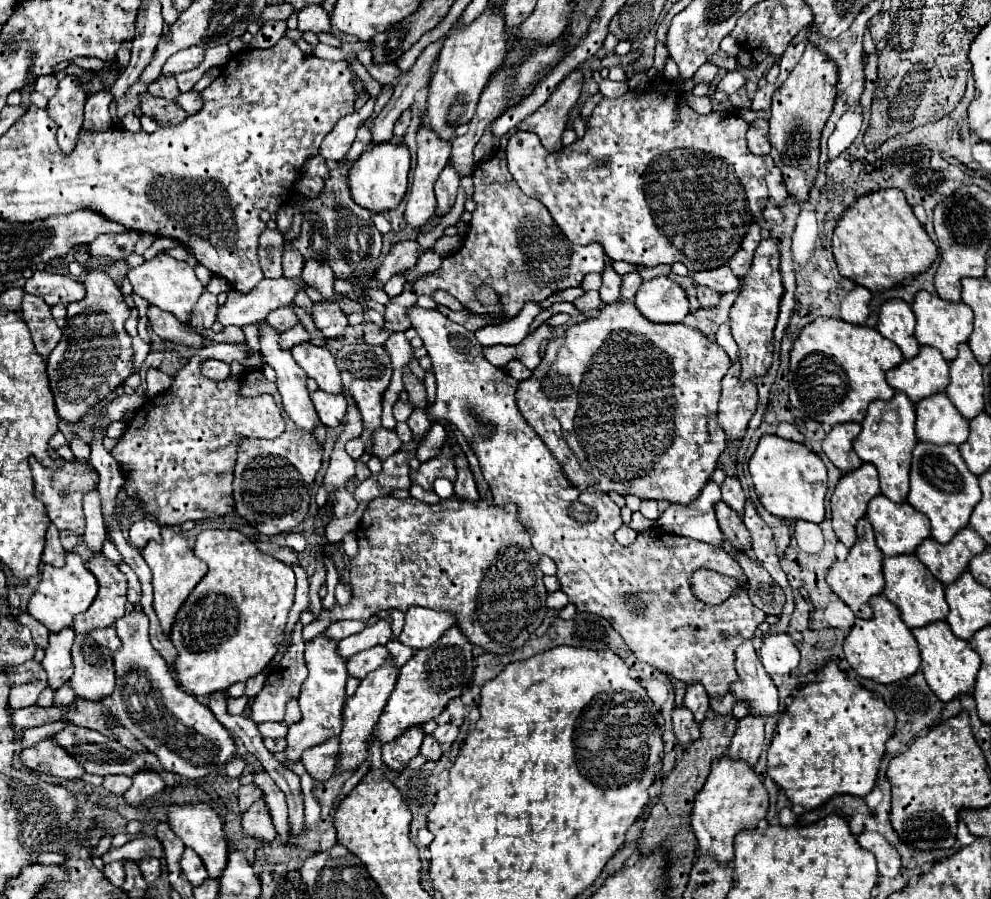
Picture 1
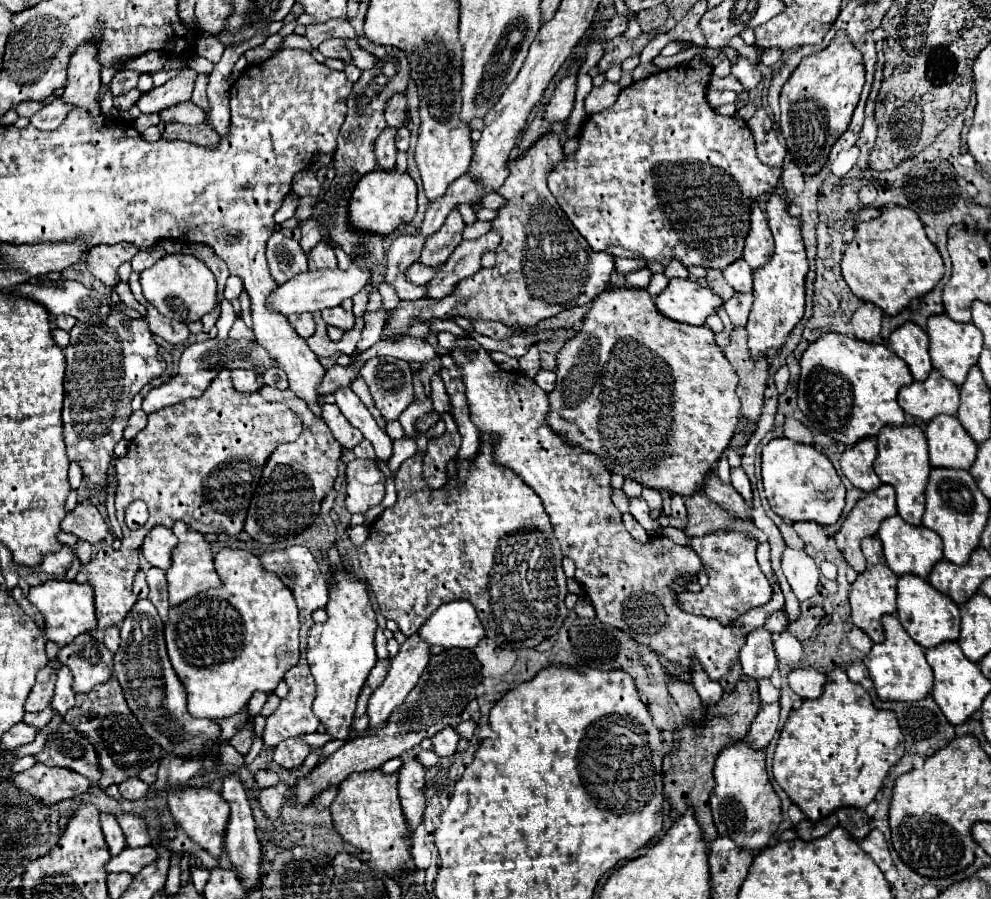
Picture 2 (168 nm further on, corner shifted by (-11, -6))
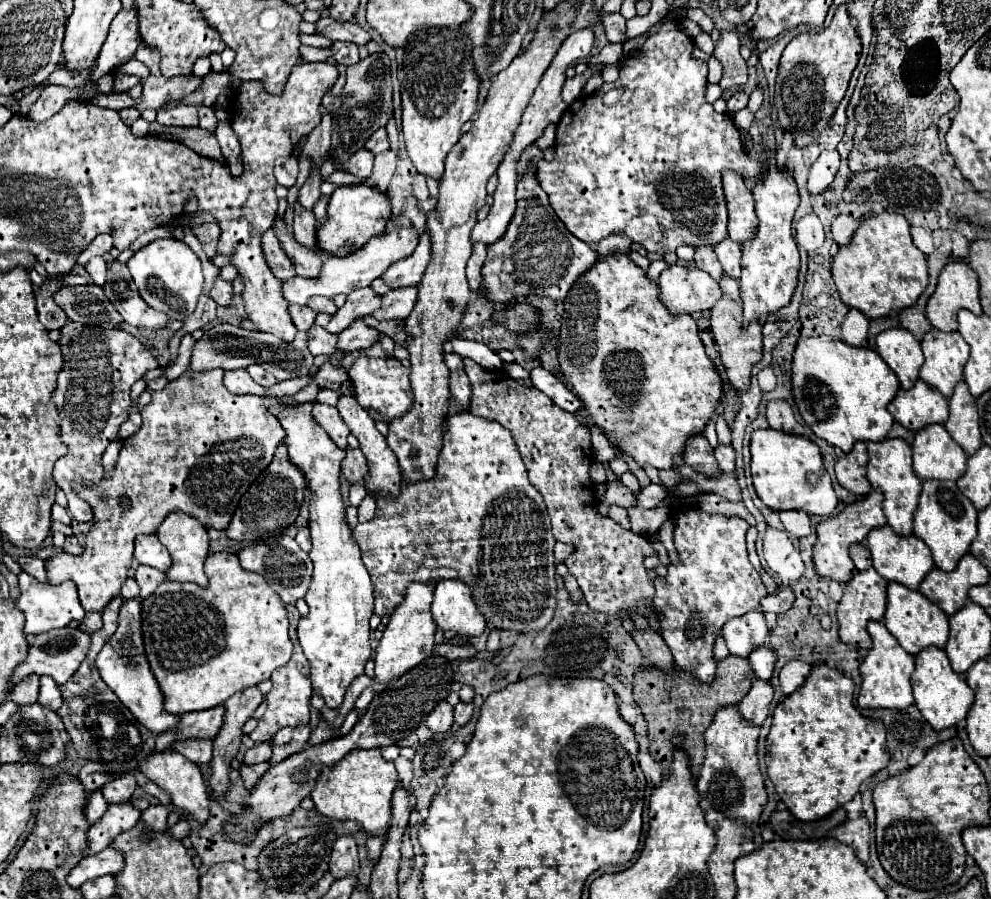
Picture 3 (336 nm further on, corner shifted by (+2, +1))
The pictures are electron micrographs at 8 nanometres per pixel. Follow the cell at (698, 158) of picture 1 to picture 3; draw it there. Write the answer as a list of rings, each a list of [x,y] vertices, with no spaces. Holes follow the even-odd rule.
[[[668,21],[660,27],[660,31],[656,35],[652,35],[638,51],[630,53],[624,61],[622,61],[622,69],[620,69],[620,77],[614,83],[604,83],[600,91],[592,93],[592,95],[582,95],[580,99],[576,99],[566,113],[562,115],[562,119],[556,125],[556,145],[554,145],[554,159],[552,161],[538,161],[536,169],[538,169],[538,181],[540,187],[548,193],[550,197],[550,205],[554,209],[554,213],[560,217],[560,221],[566,225],[566,229],[576,235],[580,241],[588,243],[588,245],[596,245],[602,239],[610,237],[610,235],[626,235],[630,237],[634,243],[640,243],[642,247],[646,247],[646,251],[652,253],[672,253],[676,251],[680,245],[690,245],[690,247],[712,247],[718,245],[722,239],[726,239],[726,225],[728,225],[728,211],[726,211],[726,197],[724,197],[724,189],[722,189],[722,173],[726,169],[738,173],[744,179],[760,179],[760,175],[764,173],[764,163],[758,159],[752,159],[740,143],[740,133],[738,127],[734,125],[732,117],[726,113],[716,113],[714,107],[710,103],[706,103],[704,99],[704,89],[706,89],[706,63],[700,59],[692,57],[692,49],[694,49],[694,41],[682,33],[678,29],[678,25],[674,21]],[[612,89],[622,89],[622,95],[618,97],[616,103],[606,105],[602,99],[608,91]]]

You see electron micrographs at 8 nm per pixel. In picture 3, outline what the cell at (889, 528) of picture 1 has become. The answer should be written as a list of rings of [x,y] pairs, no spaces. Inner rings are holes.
[[[882,525],[882,527],[874,527],[874,531],[868,533],[866,537],[868,547],[872,545],[870,553],[872,553],[872,563],[874,569],[886,579],[886,581],[898,581],[910,589],[918,589],[920,581],[926,577],[926,573],[934,567],[932,561],[932,553],[928,549],[928,545],[924,541],[920,541],[916,535],[898,535],[890,529],[890,525]]]

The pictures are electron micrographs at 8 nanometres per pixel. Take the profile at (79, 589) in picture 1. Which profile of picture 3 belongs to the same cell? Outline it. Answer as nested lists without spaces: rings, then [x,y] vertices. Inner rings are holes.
[[[20,573],[18,575],[18,585],[20,585],[20,597],[16,601],[16,607],[24,613],[24,633],[44,633],[54,627],[66,627],[72,621],[82,621],[86,611],[82,609],[76,593],[74,583],[60,583],[60,585],[50,585],[50,583],[40,583],[34,579],[30,573]]]

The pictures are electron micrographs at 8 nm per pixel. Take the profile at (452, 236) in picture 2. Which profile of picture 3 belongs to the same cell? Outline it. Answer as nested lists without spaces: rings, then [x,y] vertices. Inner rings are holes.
[[[424,231],[420,235],[420,241],[418,241],[414,253],[410,257],[404,257],[404,259],[396,261],[394,265],[390,265],[390,269],[386,269],[382,279],[390,285],[390,289],[418,285],[418,281],[422,279],[422,275],[430,263],[430,255],[432,255],[430,233]]]

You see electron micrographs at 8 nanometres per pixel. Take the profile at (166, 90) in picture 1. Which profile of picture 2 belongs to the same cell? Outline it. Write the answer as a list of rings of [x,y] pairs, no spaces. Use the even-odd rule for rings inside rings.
[[[183,102],[173,108],[167,108],[159,116],[163,122],[179,122],[179,124],[203,124],[205,122],[205,112],[197,108],[193,102]]]

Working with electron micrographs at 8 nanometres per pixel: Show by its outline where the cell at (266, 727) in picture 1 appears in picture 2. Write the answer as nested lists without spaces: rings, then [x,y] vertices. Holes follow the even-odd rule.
[[[315,732],[315,734],[307,734],[307,736],[303,736],[303,740],[311,746],[311,750],[315,750],[315,748],[321,748],[321,746],[325,746],[327,742],[331,742],[333,736],[327,736],[327,734],[319,734],[319,732]]]

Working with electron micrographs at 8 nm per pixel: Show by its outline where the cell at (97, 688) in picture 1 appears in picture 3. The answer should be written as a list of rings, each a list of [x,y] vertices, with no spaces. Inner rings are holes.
[[[60,627],[60,629],[52,629],[52,631],[46,631],[46,633],[40,633],[40,635],[36,635],[36,641],[28,649],[28,659],[22,665],[18,665],[18,669],[14,671],[12,685],[16,685],[20,679],[24,679],[26,675],[32,675],[32,673],[48,675],[58,685],[62,685],[78,671],[78,667],[82,665],[82,661],[88,655],[88,651],[90,651],[90,635],[80,631],[80,629]]]

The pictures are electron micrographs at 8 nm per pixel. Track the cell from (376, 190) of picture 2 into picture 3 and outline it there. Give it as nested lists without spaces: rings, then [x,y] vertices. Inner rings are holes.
[[[366,183],[342,185],[330,197],[326,219],[318,223],[318,245],[322,245],[322,249],[330,251],[332,255],[346,255],[366,245],[370,237],[382,235],[390,215],[392,209],[386,193],[378,191],[376,187],[368,187]]]

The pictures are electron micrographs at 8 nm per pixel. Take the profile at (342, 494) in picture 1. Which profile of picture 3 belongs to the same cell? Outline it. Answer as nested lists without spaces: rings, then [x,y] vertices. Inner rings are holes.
[[[346,449],[346,457],[342,461],[342,475],[350,485],[364,487],[364,477],[368,475],[368,463],[360,449]]]

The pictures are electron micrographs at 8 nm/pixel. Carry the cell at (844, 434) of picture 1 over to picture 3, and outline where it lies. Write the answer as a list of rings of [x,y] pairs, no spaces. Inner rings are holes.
[[[856,441],[852,451],[842,455],[834,465],[838,483],[854,495],[866,495],[872,489],[870,481],[866,479],[866,461],[868,461],[866,443]]]

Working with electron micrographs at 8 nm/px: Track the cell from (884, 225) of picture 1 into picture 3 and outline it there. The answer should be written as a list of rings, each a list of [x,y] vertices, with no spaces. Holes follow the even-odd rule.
[[[884,211],[880,215],[866,215],[850,243],[838,249],[838,255],[832,259],[832,277],[840,299],[848,307],[876,319],[892,309],[906,309],[916,303],[928,285],[928,263],[926,255],[912,243],[906,217]]]

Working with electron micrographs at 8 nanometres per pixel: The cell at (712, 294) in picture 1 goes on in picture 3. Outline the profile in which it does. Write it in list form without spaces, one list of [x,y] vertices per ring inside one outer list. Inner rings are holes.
[[[710,247],[710,249],[696,249],[694,263],[696,263],[698,269],[706,271],[714,281],[720,281],[722,275],[724,275],[724,271],[722,271],[722,267],[720,267],[716,255],[714,255],[714,247]]]

